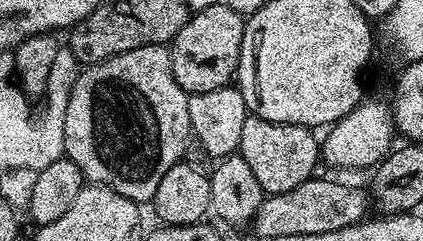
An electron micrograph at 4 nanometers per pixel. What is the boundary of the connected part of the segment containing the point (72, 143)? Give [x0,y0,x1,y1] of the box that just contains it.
[64,45,192,204]

